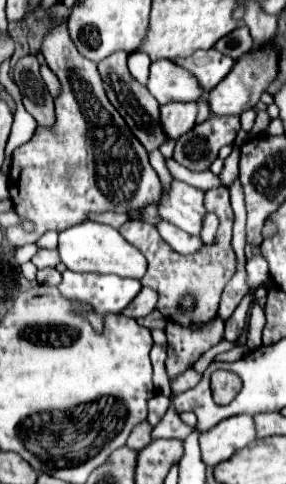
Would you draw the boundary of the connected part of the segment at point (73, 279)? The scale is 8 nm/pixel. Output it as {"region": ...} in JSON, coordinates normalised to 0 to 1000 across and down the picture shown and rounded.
{"region":[[[227,560],[206,597],[248,618],[325,630],[332,651],[318,651],[318,663],[332,680],[353,684],[353,651],[423,647],[423,638],[493,601],[493,585],[472,576],[416,576],[402,568]]]}

